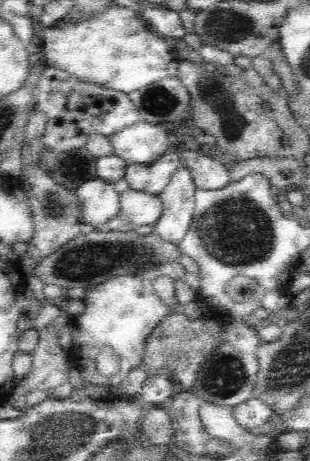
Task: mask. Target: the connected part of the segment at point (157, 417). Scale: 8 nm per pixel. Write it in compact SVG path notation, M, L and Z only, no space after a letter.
M150 406L144 413L144 418L139 425L142 434L150 444L172 443L174 428L170 414L162 406Z

